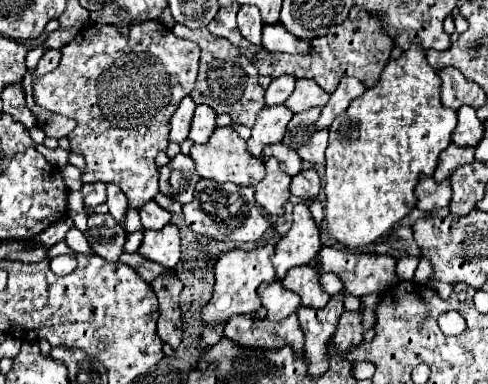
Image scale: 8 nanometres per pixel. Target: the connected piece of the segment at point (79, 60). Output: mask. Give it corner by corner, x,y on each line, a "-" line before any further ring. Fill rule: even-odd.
160,21
134,23
128,37
118,35
116,27
88,23
74,41
62,47
60,65
34,81
34,101
52,113
68,115
76,121
76,129
68,135
68,141
70,149
80,153
86,161
82,173
84,183
114,183
124,191
132,207
142,207
158,193
158,167
154,159
168,145
168,127
174,107
178,107
182,97
190,95
194,89
198,59
198,45
194,41
178,39

